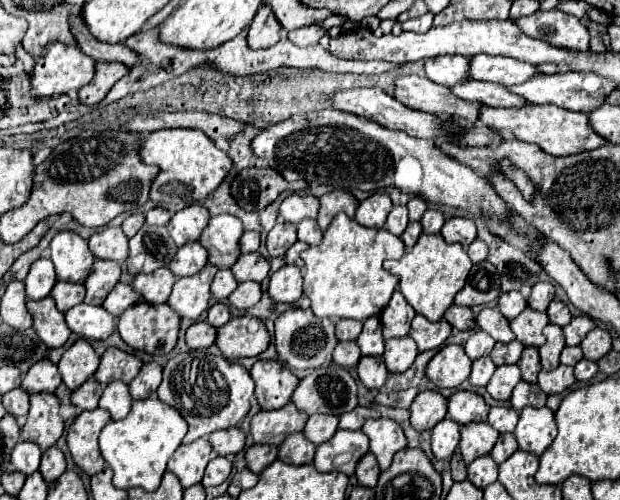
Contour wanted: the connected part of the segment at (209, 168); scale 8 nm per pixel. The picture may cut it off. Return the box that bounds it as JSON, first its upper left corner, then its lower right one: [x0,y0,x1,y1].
[142,130,232,204]

